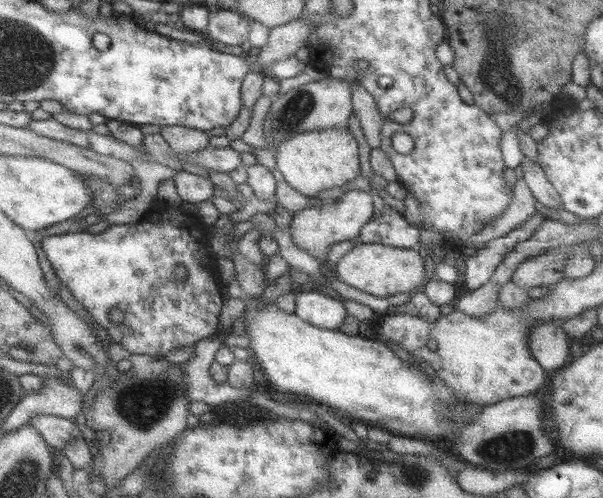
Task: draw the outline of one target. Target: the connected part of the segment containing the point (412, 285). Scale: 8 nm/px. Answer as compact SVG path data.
M361 243L337 265L338 279L358 290L379 298L416 291L424 283L425 260L418 249L402 249L382 244Z

